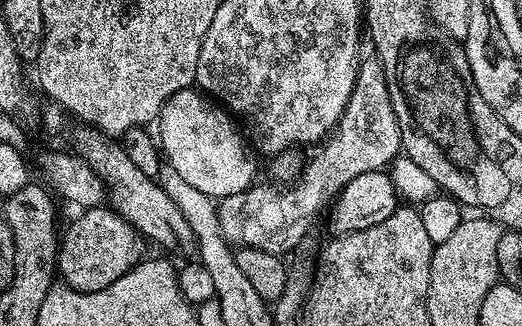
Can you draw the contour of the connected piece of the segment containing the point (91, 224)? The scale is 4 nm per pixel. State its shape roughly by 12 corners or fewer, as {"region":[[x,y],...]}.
{"region":[[110,206],[62,232],[57,271],[100,291],[139,264],[145,240]]}

